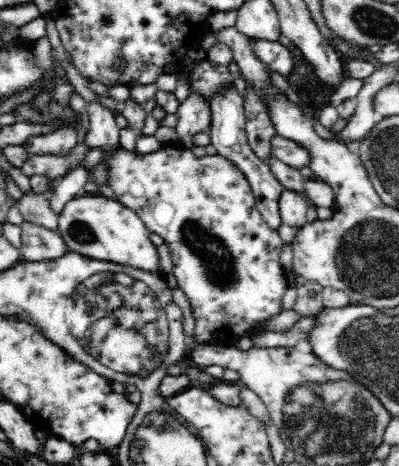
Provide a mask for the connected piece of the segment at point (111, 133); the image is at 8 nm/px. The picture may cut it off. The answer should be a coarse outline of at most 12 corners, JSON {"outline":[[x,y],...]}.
{"outline":[[98,102],[86,104],[90,128],[83,138],[105,157],[118,149],[120,127]]}

